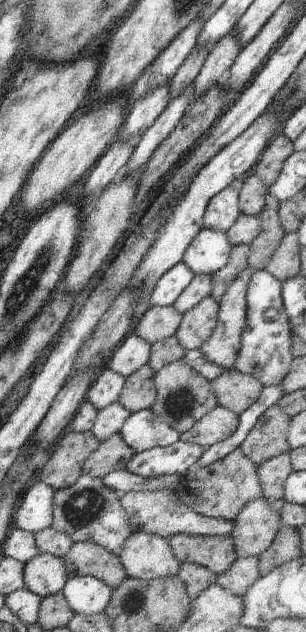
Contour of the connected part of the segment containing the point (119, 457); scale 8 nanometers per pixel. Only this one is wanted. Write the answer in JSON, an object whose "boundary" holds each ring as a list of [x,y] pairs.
{"boundary":[[[120,434],[100,443],[99,448],[84,462],[82,474],[102,479],[113,470],[124,470],[135,453],[128,447]]]}

